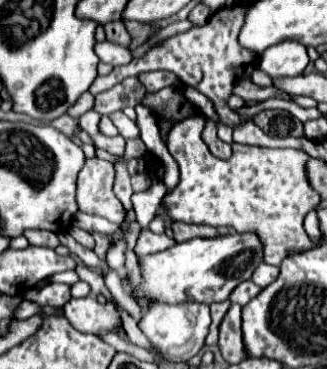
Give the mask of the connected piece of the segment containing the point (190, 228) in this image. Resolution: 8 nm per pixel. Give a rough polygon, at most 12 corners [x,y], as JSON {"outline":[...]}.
{"outline":[[174,222],[176,242],[234,234],[234,228]]}

